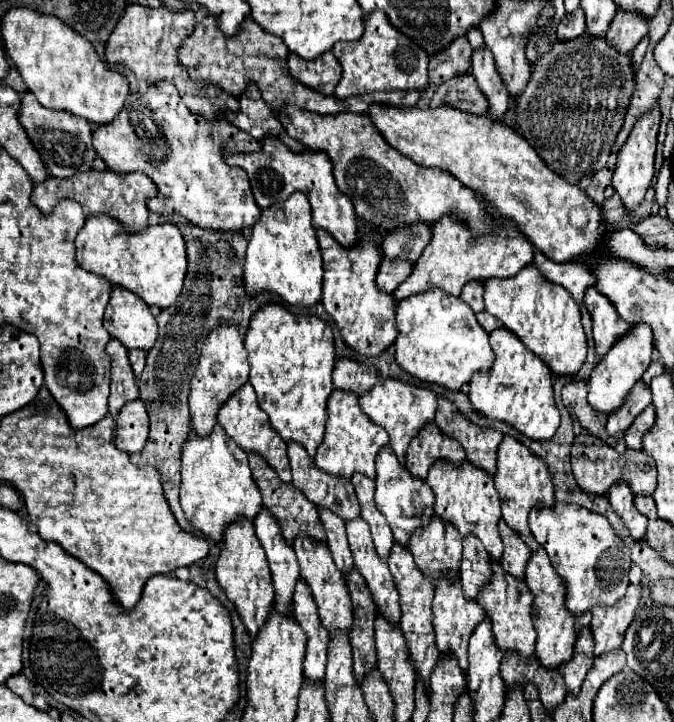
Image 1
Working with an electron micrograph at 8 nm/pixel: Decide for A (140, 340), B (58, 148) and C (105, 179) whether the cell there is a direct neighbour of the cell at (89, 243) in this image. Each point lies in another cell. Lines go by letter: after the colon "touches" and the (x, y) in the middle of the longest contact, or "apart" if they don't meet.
A: touches (132, 292)
B: apart
C: touches (119, 222)

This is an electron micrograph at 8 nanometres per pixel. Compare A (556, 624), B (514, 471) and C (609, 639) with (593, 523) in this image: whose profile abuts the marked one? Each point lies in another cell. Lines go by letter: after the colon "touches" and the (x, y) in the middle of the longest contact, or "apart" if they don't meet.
A: touches (559, 576)
B: touches (529, 525)
C: touches (612, 604)

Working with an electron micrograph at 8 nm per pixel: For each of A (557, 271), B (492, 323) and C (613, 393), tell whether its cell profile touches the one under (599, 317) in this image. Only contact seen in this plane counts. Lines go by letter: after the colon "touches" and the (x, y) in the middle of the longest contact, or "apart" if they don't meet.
A: touches (585, 289)
B: apart
C: touches (613, 343)

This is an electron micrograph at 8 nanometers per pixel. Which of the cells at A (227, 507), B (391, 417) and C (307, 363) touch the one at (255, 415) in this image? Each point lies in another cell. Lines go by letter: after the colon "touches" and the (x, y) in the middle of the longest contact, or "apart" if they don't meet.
A: touches (232, 438)
B: apart
C: touches (266, 413)

